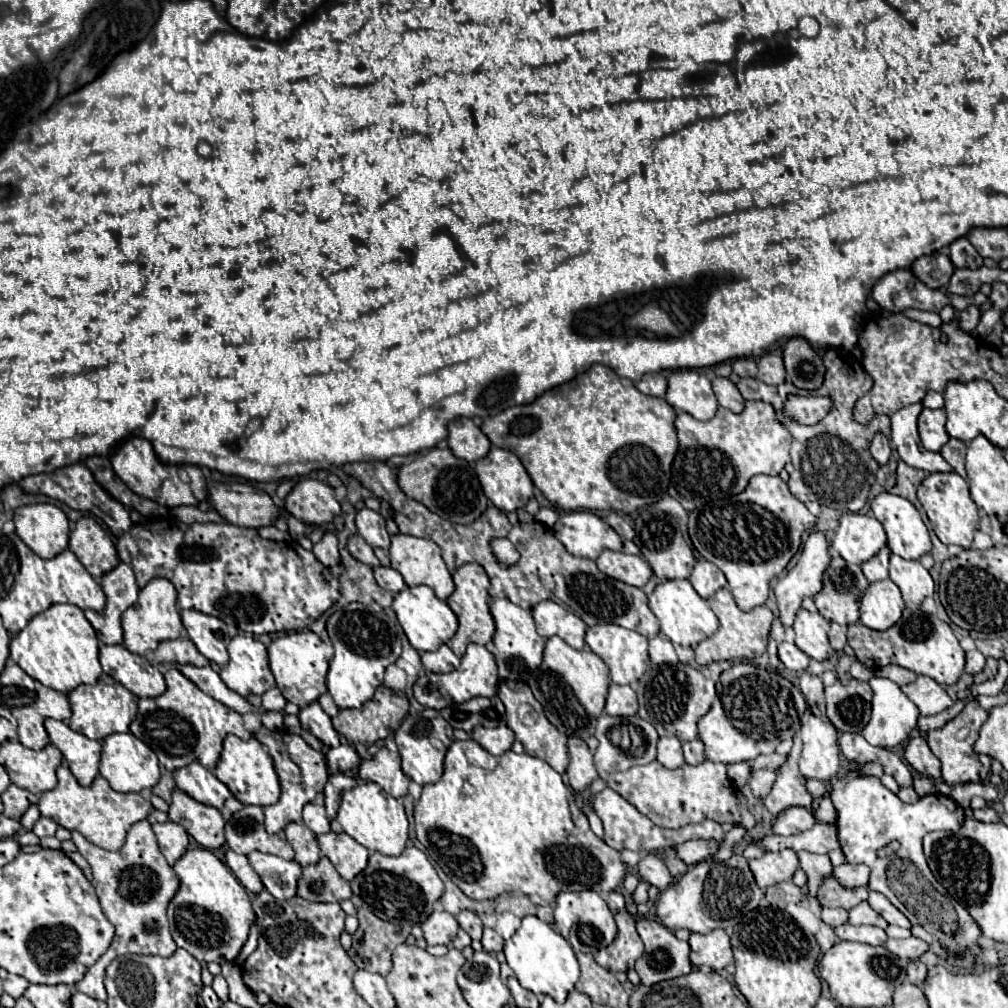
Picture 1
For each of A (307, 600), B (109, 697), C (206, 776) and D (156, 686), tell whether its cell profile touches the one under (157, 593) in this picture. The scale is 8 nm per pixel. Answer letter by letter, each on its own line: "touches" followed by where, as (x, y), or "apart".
A: touches (171, 583)
B: apart
C: apart
D: touches (133, 652)

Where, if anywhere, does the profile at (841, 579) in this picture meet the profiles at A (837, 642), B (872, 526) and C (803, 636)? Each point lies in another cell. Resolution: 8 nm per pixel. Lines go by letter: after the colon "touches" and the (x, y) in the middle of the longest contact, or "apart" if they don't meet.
A: touches (838, 623)
B: touches (848, 562)
C: touches (823, 617)

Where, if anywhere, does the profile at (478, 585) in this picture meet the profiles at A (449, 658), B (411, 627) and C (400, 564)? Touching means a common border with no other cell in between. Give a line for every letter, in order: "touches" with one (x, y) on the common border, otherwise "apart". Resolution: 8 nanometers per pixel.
A: touches (452, 651)
B: touches (456, 618)
C: touches (454, 586)

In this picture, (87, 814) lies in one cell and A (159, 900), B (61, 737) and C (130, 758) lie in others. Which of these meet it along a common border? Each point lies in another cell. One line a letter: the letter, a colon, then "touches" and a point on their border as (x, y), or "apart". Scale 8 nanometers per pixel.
A: touches (107, 848)
B: touches (76, 778)
C: touches (118, 790)

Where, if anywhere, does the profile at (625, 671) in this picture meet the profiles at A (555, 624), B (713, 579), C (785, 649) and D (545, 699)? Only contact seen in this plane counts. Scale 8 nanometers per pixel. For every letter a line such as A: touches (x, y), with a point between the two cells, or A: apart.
A: touches (584, 637)
B: apart
C: apart
D: touches (602, 660)

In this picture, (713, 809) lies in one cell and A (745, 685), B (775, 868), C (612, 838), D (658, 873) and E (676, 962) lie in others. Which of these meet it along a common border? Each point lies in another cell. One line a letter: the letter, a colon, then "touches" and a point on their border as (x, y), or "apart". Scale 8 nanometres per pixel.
A: touches (717, 761)
B: apart
C: touches (654, 822)
D: apart
E: apart

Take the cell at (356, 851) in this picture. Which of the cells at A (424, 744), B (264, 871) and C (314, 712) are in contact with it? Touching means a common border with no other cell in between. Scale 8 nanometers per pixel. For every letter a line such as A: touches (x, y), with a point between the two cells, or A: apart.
A: apart
B: apart
C: apart

